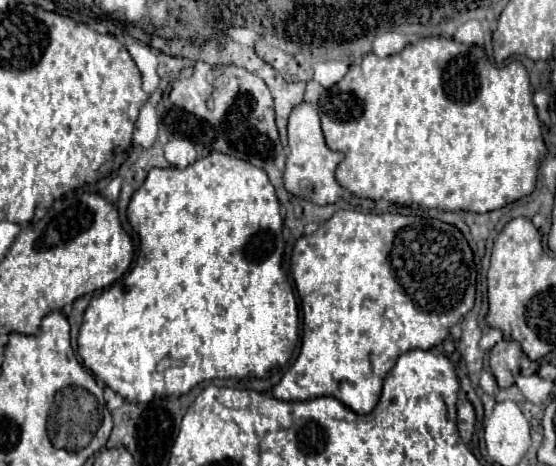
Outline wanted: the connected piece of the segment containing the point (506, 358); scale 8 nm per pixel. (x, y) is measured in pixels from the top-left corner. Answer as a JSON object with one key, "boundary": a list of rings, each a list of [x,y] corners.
{"boundary":[[[500,341],[490,351],[490,371],[496,377],[496,383],[500,389],[514,385],[520,357],[522,357],[522,351],[516,341]]]}

